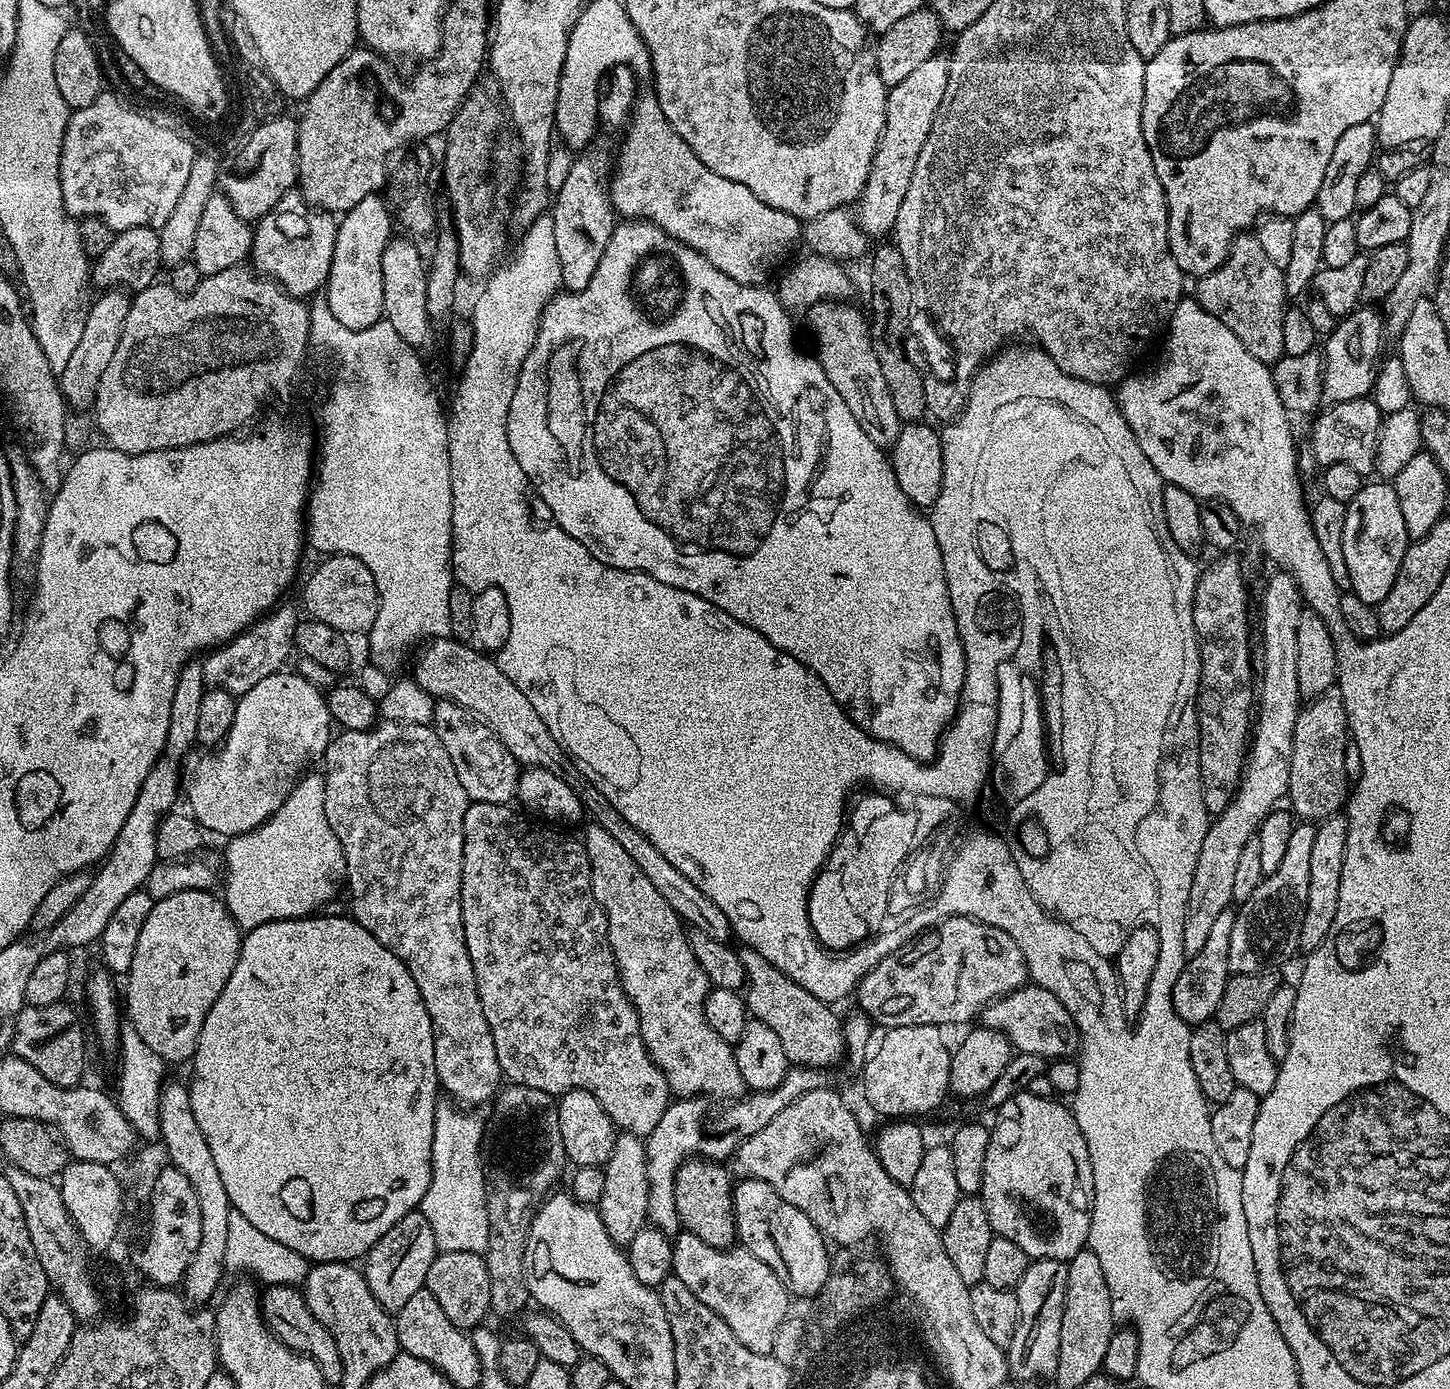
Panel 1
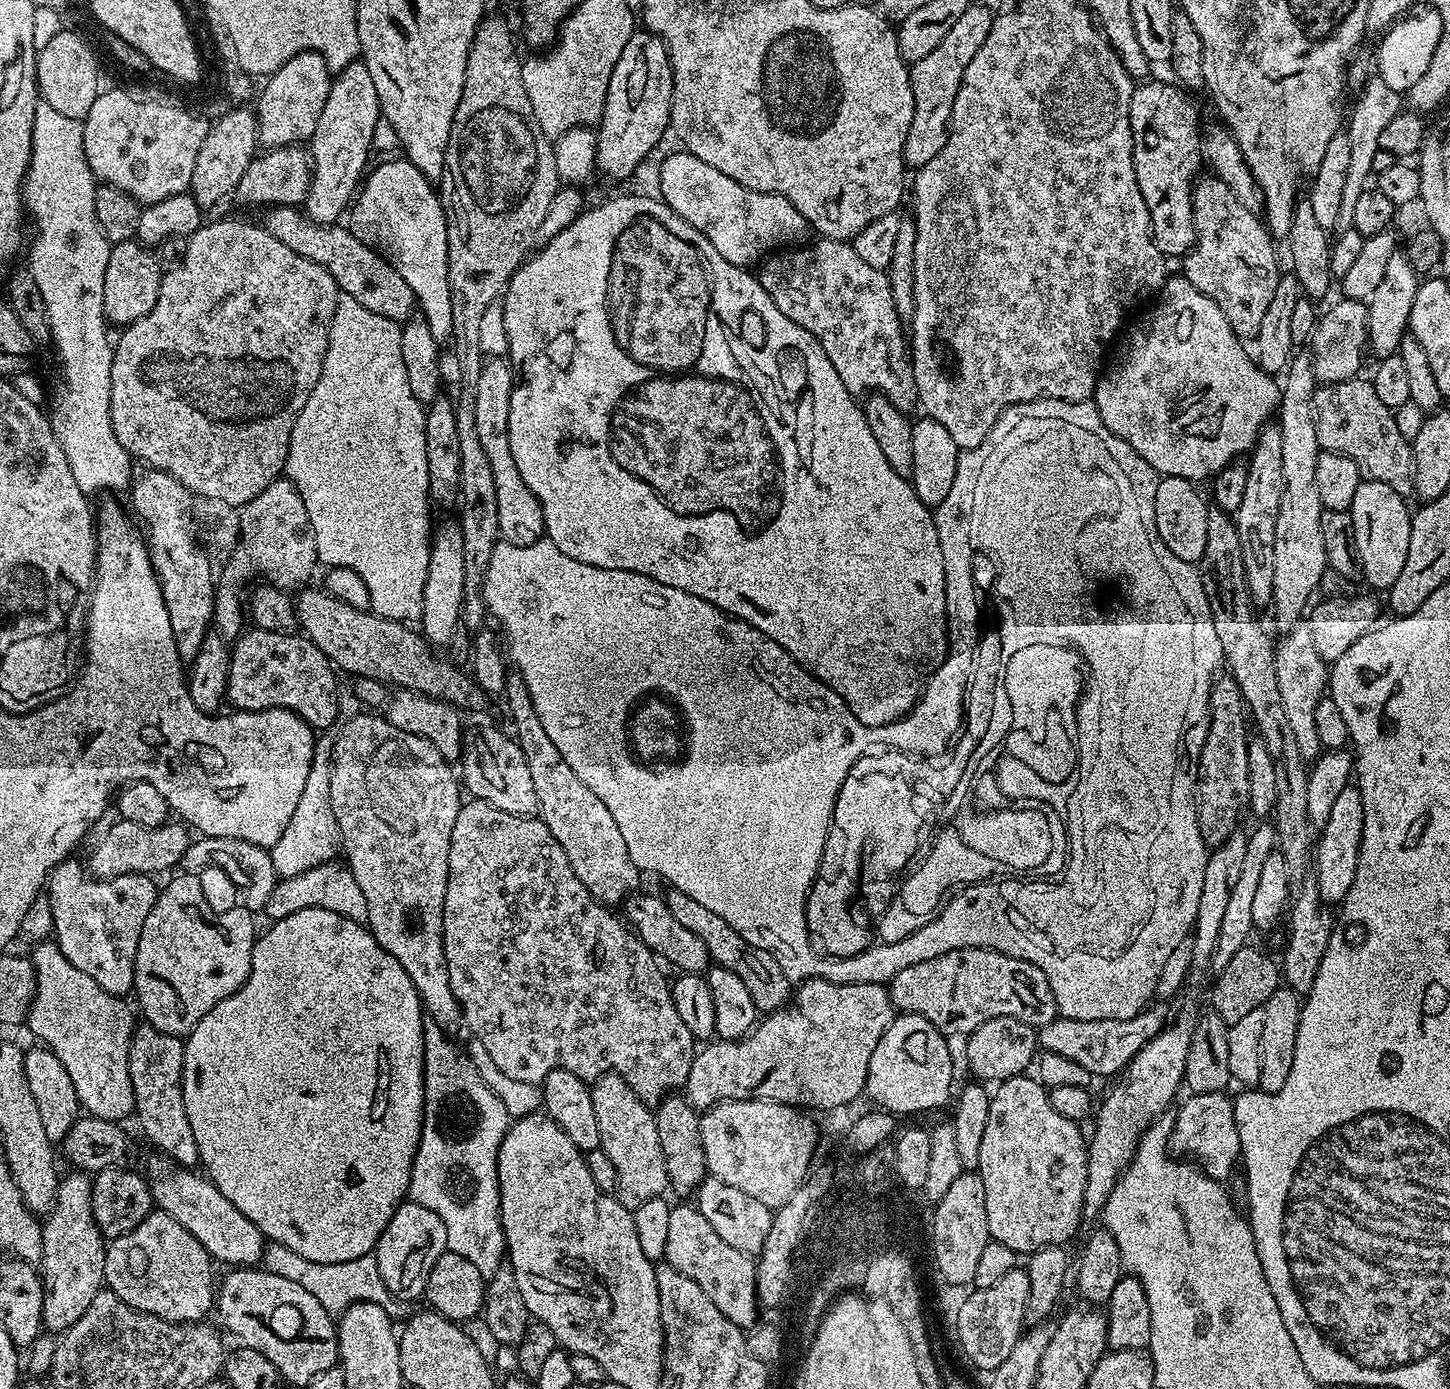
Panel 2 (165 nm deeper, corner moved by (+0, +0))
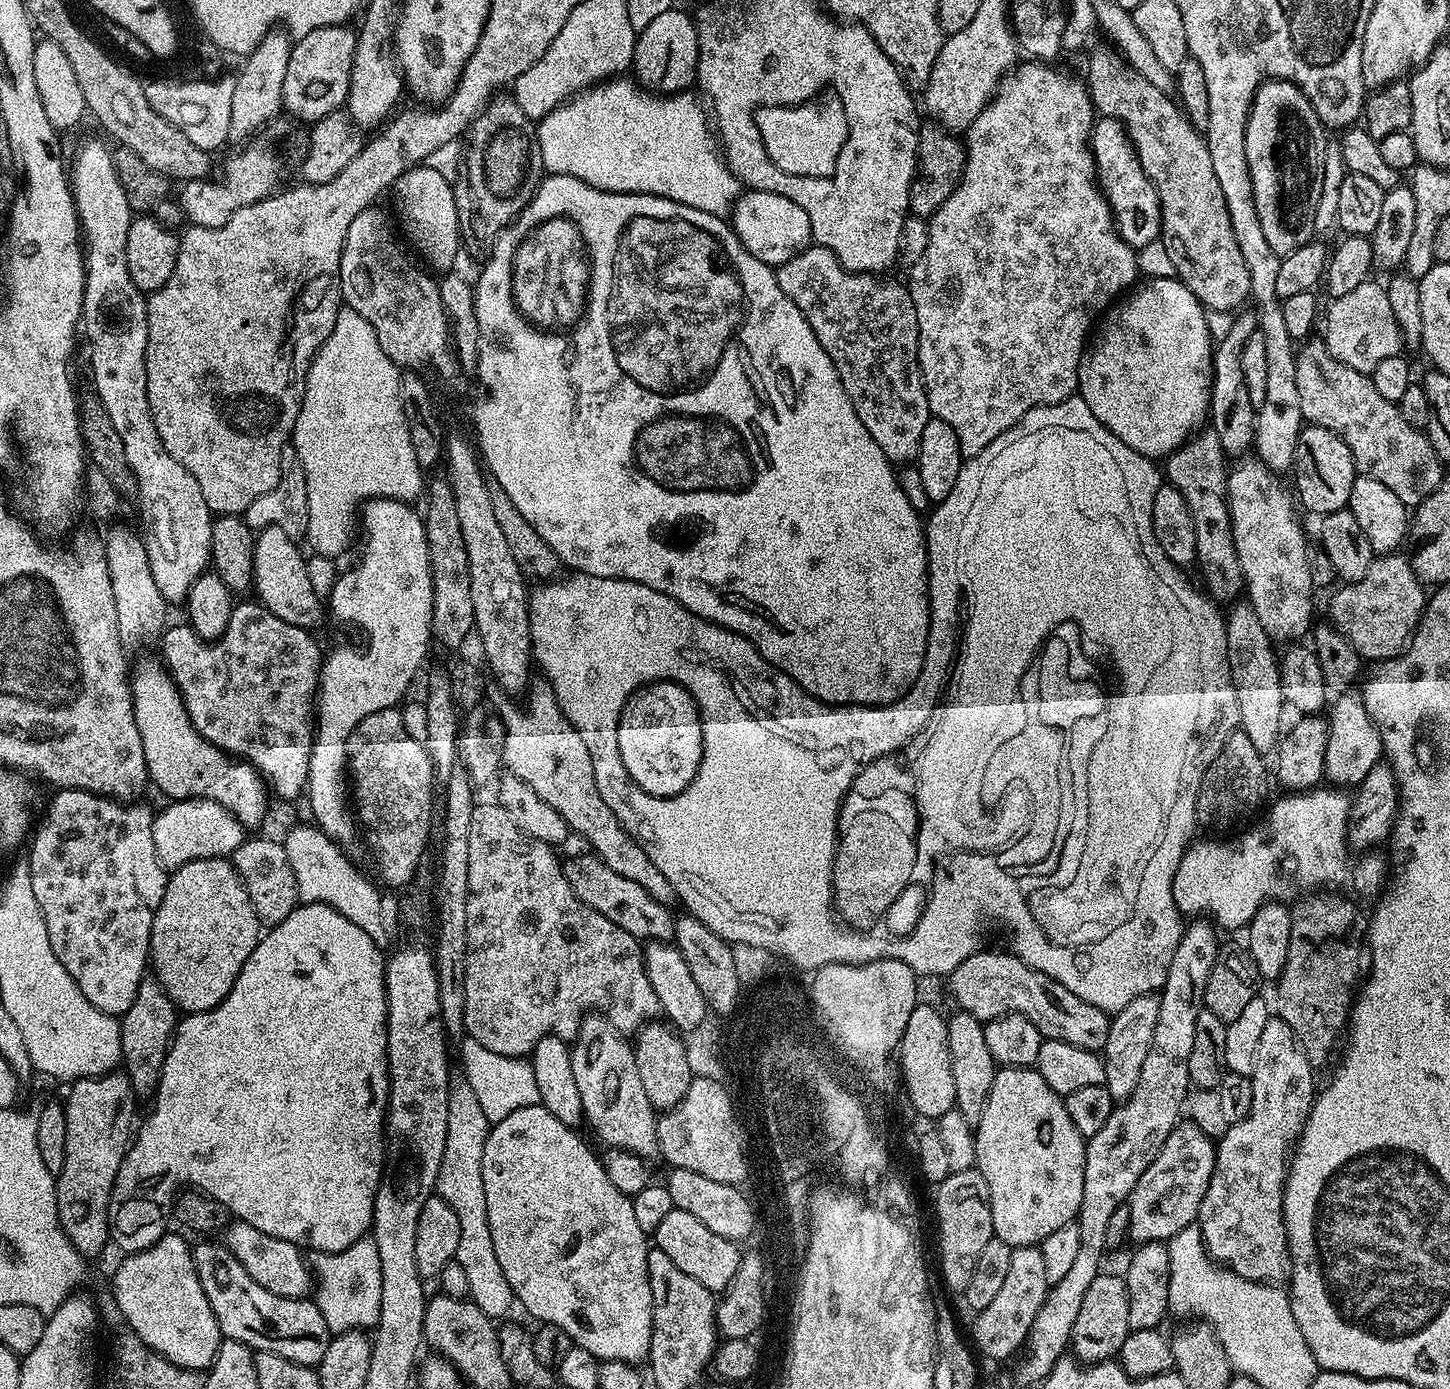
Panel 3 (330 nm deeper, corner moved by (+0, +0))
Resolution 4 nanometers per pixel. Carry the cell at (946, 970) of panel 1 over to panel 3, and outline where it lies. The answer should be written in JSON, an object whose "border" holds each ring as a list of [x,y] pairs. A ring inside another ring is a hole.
{"border":[[[1011,951],[975,952],[952,971],[946,984],[956,999],[955,1007],[982,1022],[1020,1012],[1030,1018],[1034,1026],[1038,1026],[1041,1037],[1070,1042],[1070,1046],[1082,1046],[1082,1050],[1091,1052],[1100,1052],[1106,1046],[1112,1025],[1109,1013],[1098,1010],[1098,1006],[1082,1002],[1078,994],[1070,994],[1066,986],[1052,980],[1044,972],[1039,972],[1037,968],[1026,966],[1026,962],[1012,955]]]}

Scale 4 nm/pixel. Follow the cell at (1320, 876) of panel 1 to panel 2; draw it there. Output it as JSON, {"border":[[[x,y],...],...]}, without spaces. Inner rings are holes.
{"border":[[[1350,786],[1346,790],[1341,790],[1338,799],[1334,802],[1334,807],[1330,809],[1330,819],[1326,821],[1326,826],[1319,829],[1318,839],[1314,844],[1314,879],[1316,889],[1321,901],[1329,906],[1339,905],[1346,898],[1350,886],[1354,886],[1354,870],[1358,870],[1358,850],[1362,842],[1362,794],[1360,789]]]}

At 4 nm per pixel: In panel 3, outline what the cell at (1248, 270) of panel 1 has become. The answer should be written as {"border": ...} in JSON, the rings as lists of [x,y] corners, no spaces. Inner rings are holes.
{"border":[[[1108,48],[1094,49],[1088,60],[1086,87],[1092,98],[1092,106],[1100,116],[1114,118],[1128,133],[1128,140],[1136,152],[1138,162],[1142,170],[1146,170],[1158,194],[1160,240],[1166,246],[1166,254],[1178,279],[1196,295],[1205,309],[1231,313],[1232,308],[1239,309],[1239,304],[1252,295],[1250,270],[1246,270],[1246,262],[1242,262],[1242,250],[1238,250],[1238,241],[1234,238],[1230,210],[1226,208],[1222,186],[1218,186],[1218,178],[1214,175],[1214,162],[1210,162],[1208,141],[1188,121],[1183,109],[1169,93],[1152,86],[1142,74],[1129,67],[1117,51]]]}

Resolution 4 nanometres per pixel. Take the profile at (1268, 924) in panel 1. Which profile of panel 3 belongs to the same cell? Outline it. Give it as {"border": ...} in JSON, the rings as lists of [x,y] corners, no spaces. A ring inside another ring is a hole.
{"border":[[[1344,690],[1336,701],[1331,701],[1330,707],[1326,712],[1328,721],[1328,742],[1326,744],[1326,766],[1324,767],[1324,780],[1329,785],[1335,786],[1341,790],[1352,790],[1360,785],[1362,778],[1366,778],[1366,774],[1370,774],[1370,770],[1374,770],[1376,764],[1381,763],[1384,756],[1384,747],[1382,746],[1382,738],[1378,734],[1378,730],[1374,726],[1374,722],[1370,718],[1370,714],[1364,705],[1364,697],[1359,691],[1348,692],[1352,690]]]}

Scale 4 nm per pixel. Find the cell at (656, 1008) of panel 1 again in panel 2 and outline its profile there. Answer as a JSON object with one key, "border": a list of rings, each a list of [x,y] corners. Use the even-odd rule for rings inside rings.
{"border":[[[509,671],[502,700],[508,703],[508,716],[516,723],[514,739],[530,766],[539,820],[548,827],[550,834],[554,834],[554,838],[558,838],[558,846],[566,850],[566,858],[570,858],[570,866],[574,874],[578,874],[578,882],[586,886],[588,893],[605,906],[623,905],[637,891],[636,883],[642,879],[642,873],[634,866],[630,850],[626,850],[626,842],[610,810],[606,810],[598,794],[594,794],[594,790],[590,790],[590,786],[570,770],[558,746],[550,742],[519,672]]]}

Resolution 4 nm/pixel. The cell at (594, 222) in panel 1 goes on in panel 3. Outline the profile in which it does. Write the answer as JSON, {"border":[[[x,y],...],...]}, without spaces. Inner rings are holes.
{"border":[[[679,6],[670,7],[640,31],[636,38],[631,71],[641,88],[647,88],[656,94],[689,91],[696,84],[698,66],[698,34],[696,22]]]}

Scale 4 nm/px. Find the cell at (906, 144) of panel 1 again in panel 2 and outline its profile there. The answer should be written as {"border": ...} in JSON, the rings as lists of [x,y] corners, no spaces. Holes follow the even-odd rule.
{"border":[[[979,2],[969,3],[967,10],[954,22],[946,38],[926,54],[917,64],[911,65],[912,93],[914,94],[914,118],[910,122],[910,134],[906,134],[904,162],[909,169],[919,170],[946,146],[948,123],[954,110],[954,98],[958,98],[958,90],[962,86],[962,74],[966,74],[966,66],[978,54],[978,46],[986,42],[986,34],[990,34],[994,14]]]}

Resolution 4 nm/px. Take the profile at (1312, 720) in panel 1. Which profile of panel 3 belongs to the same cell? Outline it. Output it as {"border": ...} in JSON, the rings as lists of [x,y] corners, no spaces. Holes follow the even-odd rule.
{"border":[[[1240,458],[1228,474],[1228,509],[1234,534],[1234,550],[1238,550],[1238,562],[1242,562],[1242,574],[1246,585],[1246,600],[1252,605],[1262,630],[1273,642],[1300,642],[1303,636],[1313,631],[1312,594],[1314,587],[1310,580],[1310,551],[1304,541],[1304,528],[1296,521],[1297,505],[1291,491],[1280,488],[1281,477],[1265,468],[1258,458]]]}

